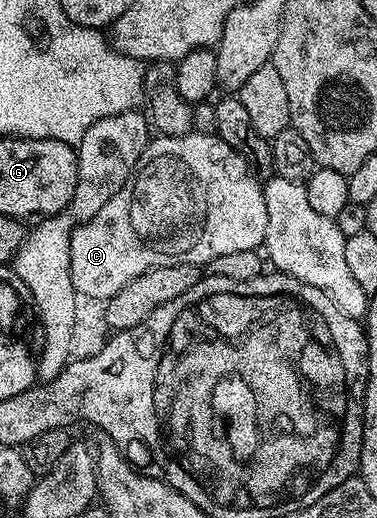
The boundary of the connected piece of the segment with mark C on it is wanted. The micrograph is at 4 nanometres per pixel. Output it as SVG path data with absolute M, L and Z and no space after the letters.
M217 134L150 138L129 182L121 186L119 193L99 213L73 228L73 236L69 238L70 271L78 296L104 301L119 293L127 281L135 281L135 277L156 267L184 263L207 265L215 257L223 257L223 253L257 251L267 233L263 187L248 173L236 175L238 164L234 159L233 151Z

